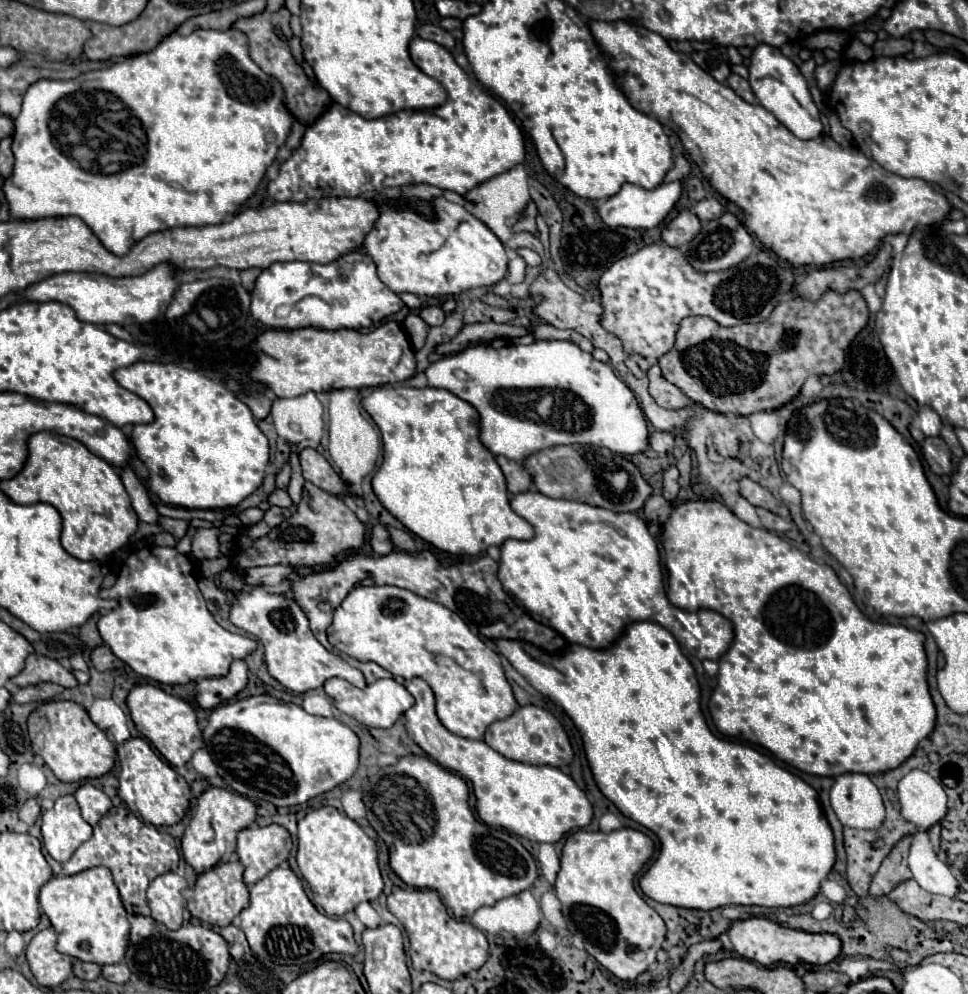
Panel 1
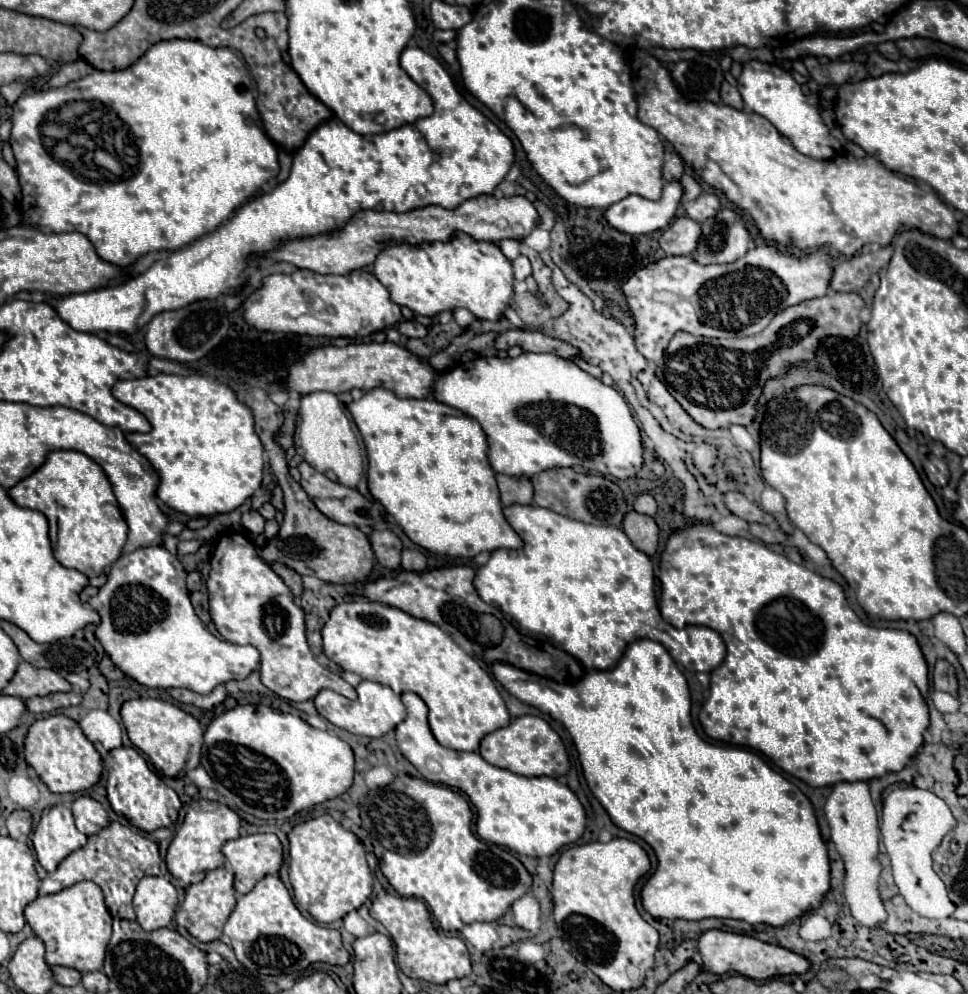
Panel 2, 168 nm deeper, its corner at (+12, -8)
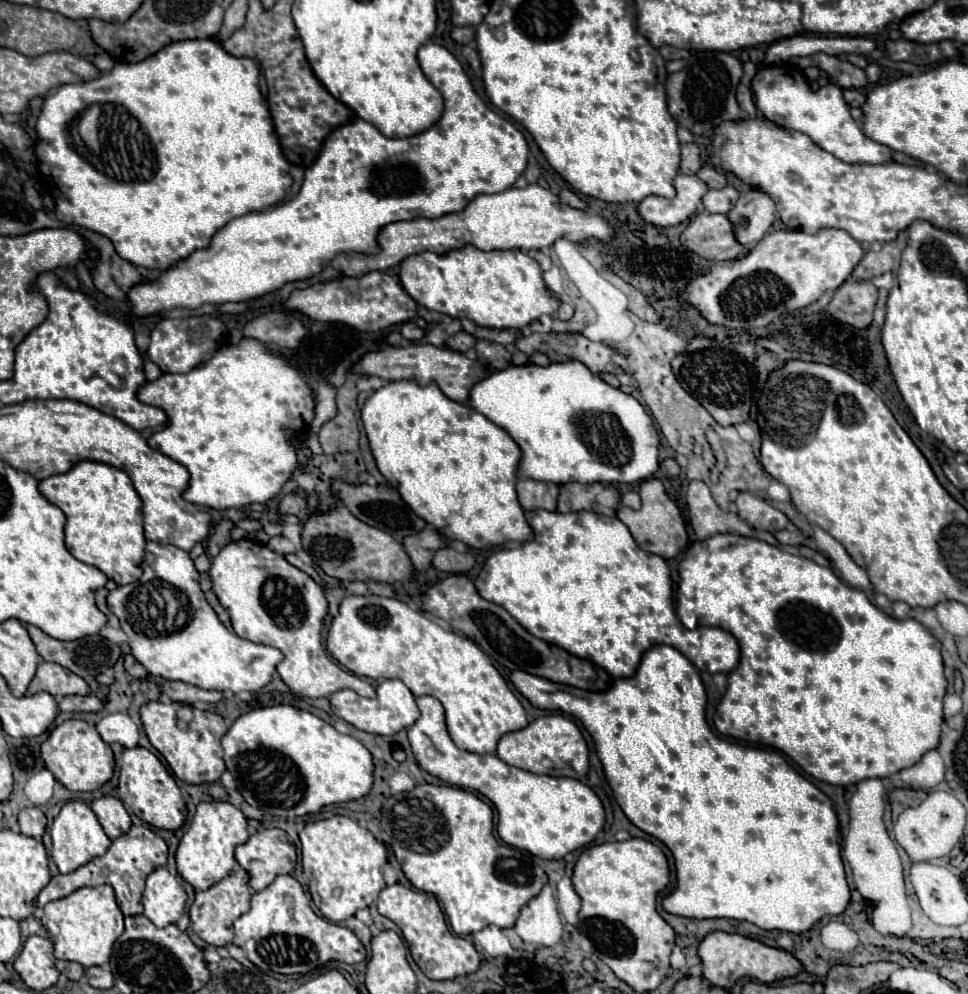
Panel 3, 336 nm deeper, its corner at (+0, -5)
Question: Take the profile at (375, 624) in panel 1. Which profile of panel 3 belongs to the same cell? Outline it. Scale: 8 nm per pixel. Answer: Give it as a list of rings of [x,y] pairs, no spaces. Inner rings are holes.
[[[346,595],[344,601],[340,603],[338,615],[332,619],[326,639],[326,649],[340,665],[350,669],[358,677],[370,677],[378,681],[400,679],[412,691],[414,697],[422,695],[436,697],[446,709],[446,725],[454,745],[464,751],[478,755],[496,753],[496,743],[502,735],[510,731],[520,731],[528,725],[522,703],[510,691],[508,683],[490,663],[490,659],[482,653],[482,649],[472,639],[460,637],[450,629],[432,623],[422,613],[412,611],[404,601],[380,595],[366,595],[366,597]]]

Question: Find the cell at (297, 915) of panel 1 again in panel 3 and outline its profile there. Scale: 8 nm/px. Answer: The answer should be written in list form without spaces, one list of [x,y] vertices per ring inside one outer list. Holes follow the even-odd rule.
[[[278,875],[264,891],[254,893],[252,907],[234,921],[234,945],[262,971],[284,975],[308,973],[326,961],[360,963],[366,949],[360,939],[346,927],[318,917],[302,885],[292,875]]]

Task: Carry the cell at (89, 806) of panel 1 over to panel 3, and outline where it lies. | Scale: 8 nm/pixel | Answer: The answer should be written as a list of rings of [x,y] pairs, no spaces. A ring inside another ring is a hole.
[[[102,797],[92,801],[92,811],[96,813],[102,829],[106,831],[106,835],[110,839],[120,837],[122,833],[126,833],[132,827],[132,819],[128,815],[128,811],[124,809],[122,801],[116,797]]]

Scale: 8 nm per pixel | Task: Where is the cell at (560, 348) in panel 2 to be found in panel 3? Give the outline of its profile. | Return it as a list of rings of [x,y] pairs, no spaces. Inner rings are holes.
[[[532,333],[530,337],[522,337],[520,341],[518,341],[518,349],[520,351],[524,351],[528,357],[532,357],[534,353],[546,353],[548,355],[548,359],[550,359],[550,363],[564,363],[564,361],[574,361],[574,359],[578,359],[578,361],[582,361],[592,373],[596,373],[596,375],[600,375],[600,373],[604,373],[604,371],[608,371],[608,373],[620,373],[622,369],[612,361],[612,357],[618,353],[618,355],[622,355],[618,349],[612,349],[612,347],[608,347],[608,345],[604,345],[604,343],[594,343],[594,341],[590,341],[590,339],[586,339],[584,335],[556,335],[556,333],[544,333],[544,335],[540,335],[540,333]]]

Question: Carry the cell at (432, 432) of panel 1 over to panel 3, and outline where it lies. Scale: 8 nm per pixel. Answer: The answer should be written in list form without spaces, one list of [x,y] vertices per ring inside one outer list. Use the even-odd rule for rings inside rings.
[[[402,379],[390,381],[366,399],[362,407],[362,423],[380,473],[400,491],[402,499],[416,511],[416,515],[438,531],[444,531],[448,539],[462,541],[474,549],[532,539],[532,529],[516,495],[520,447],[482,413],[448,399],[436,383],[426,383],[422,387],[414,379]]]

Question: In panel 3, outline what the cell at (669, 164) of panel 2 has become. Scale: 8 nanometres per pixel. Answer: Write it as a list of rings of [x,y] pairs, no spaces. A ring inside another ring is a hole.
[[[686,143],[682,145],[682,163],[680,163],[680,171],[686,175],[698,173],[698,169],[702,167],[702,159],[700,159],[700,149],[696,143]]]

